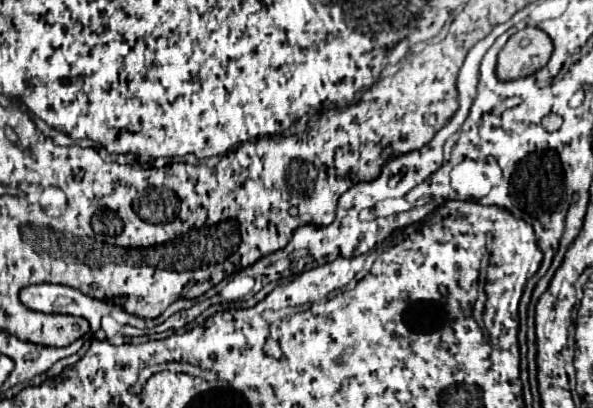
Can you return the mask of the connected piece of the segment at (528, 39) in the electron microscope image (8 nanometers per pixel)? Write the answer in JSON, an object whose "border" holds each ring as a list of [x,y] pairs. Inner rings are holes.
{"border":[[[539,27],[519,29],[499,51],[497,75],[503,81],[527,77],[545,67],[551,53],[553,41],[545,31],[541,31]]]}

